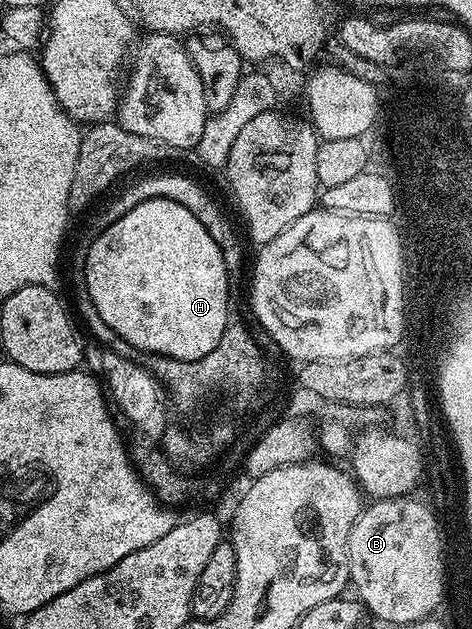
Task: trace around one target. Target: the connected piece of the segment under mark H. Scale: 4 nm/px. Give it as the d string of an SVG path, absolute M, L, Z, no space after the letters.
M148 199L144 203L132 207L132 211L128 211L128 215L116 219L116 223L112 223L103 233L97 234L90 242L92 242L90 250L86 253L84 290L91 297L96 310L99 311L100 318L104 319L104 323L108 327L112 327L112 331L116 331L116 335L120 339L124 339L132 347L145 353L171 356L172 359L179 359L179 357L200 359L200 353L206 355L206 348L209 345L214 345L216 336L218 333L222 333L222 321L226 321L226 306L232 303L232 296L230 296L232 278L230 270L224 263L223 246L218 245L216 239L212 239L212 235L208 235L208 231L204 231L200 227L200 219L196 219L196 215L192 215L192 211L188 211L188 207L180 207L172 199Z

